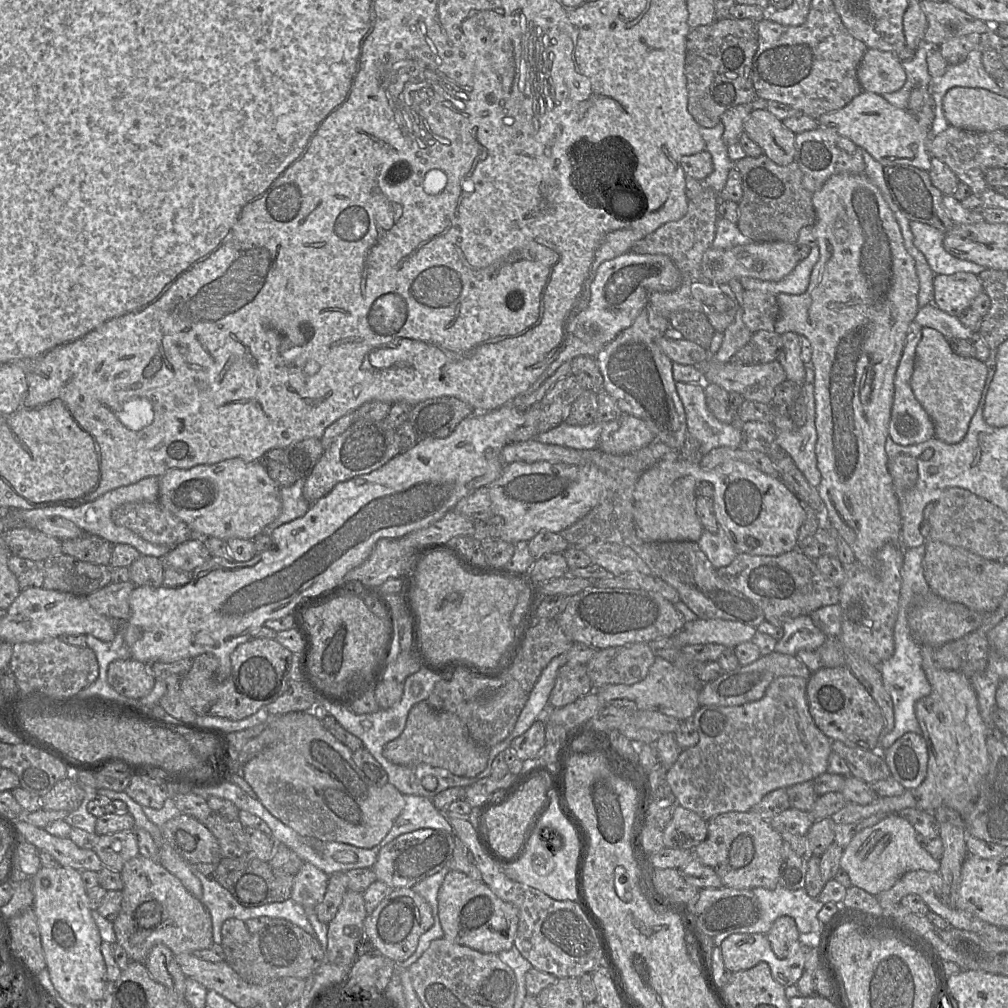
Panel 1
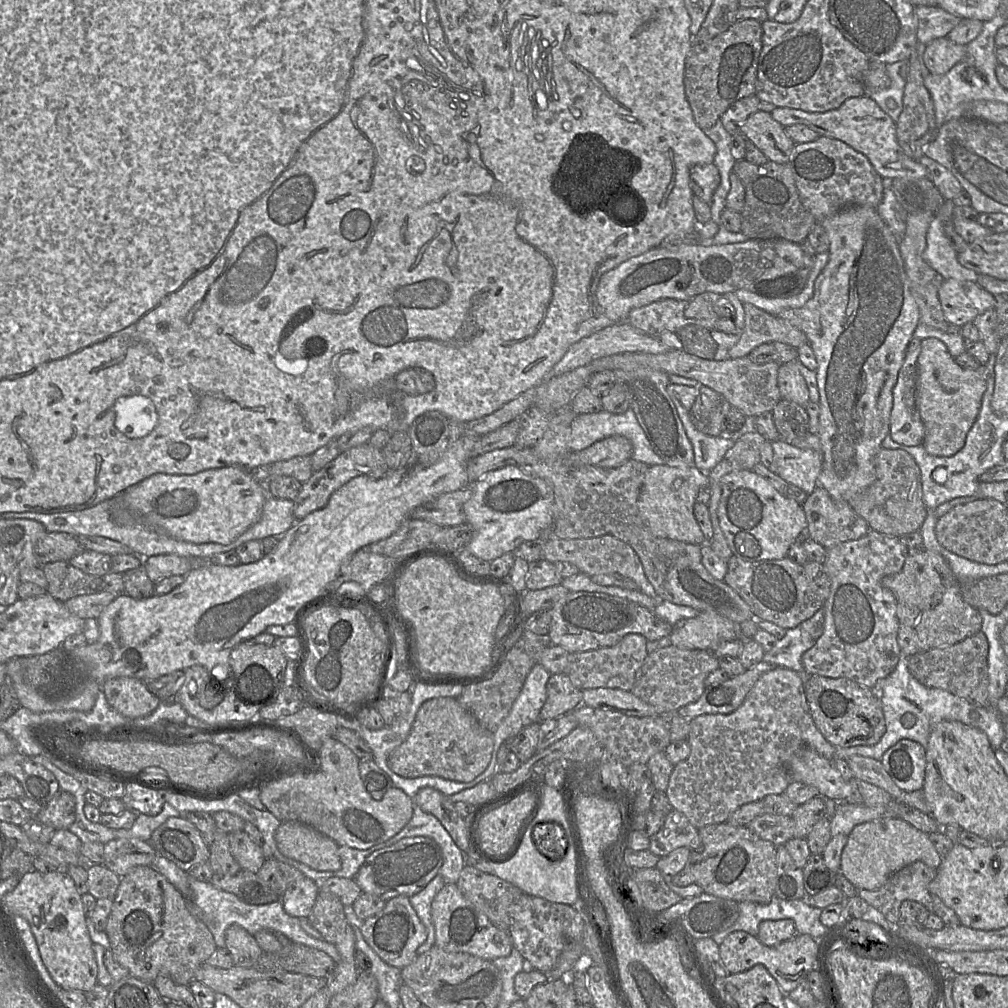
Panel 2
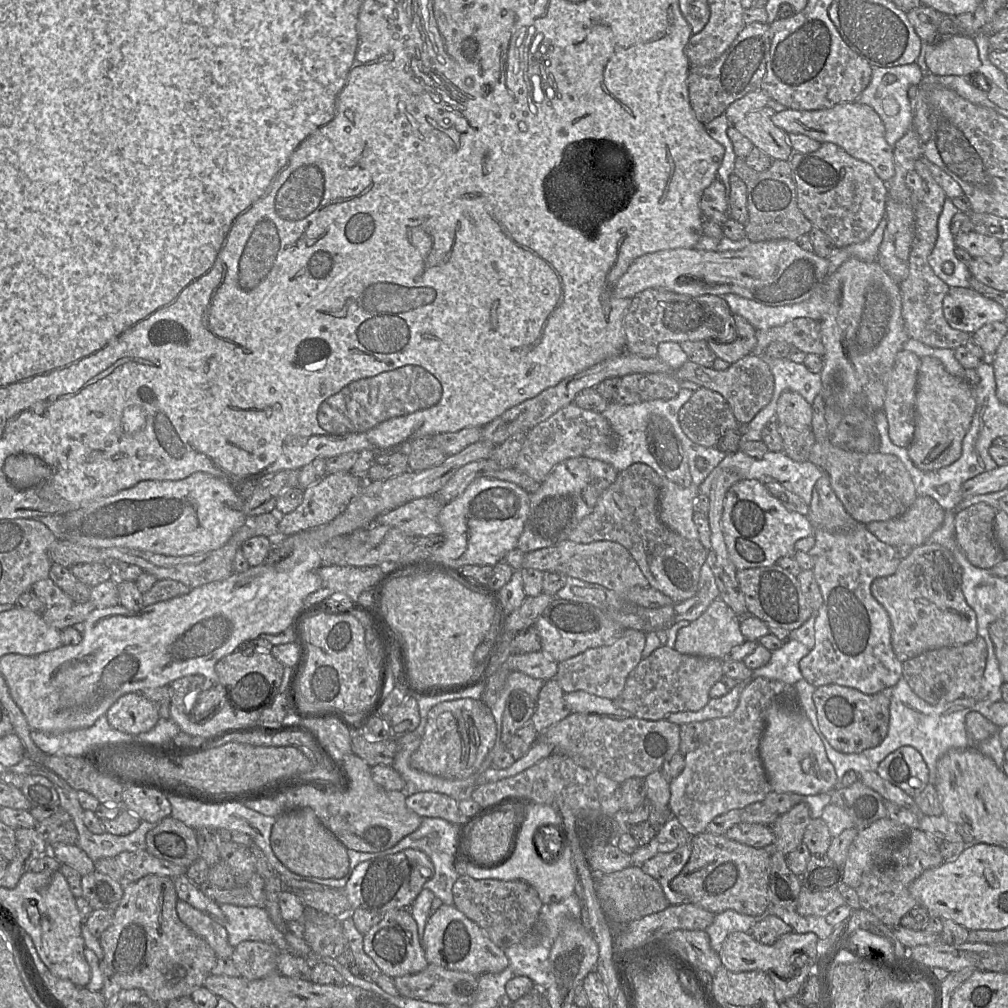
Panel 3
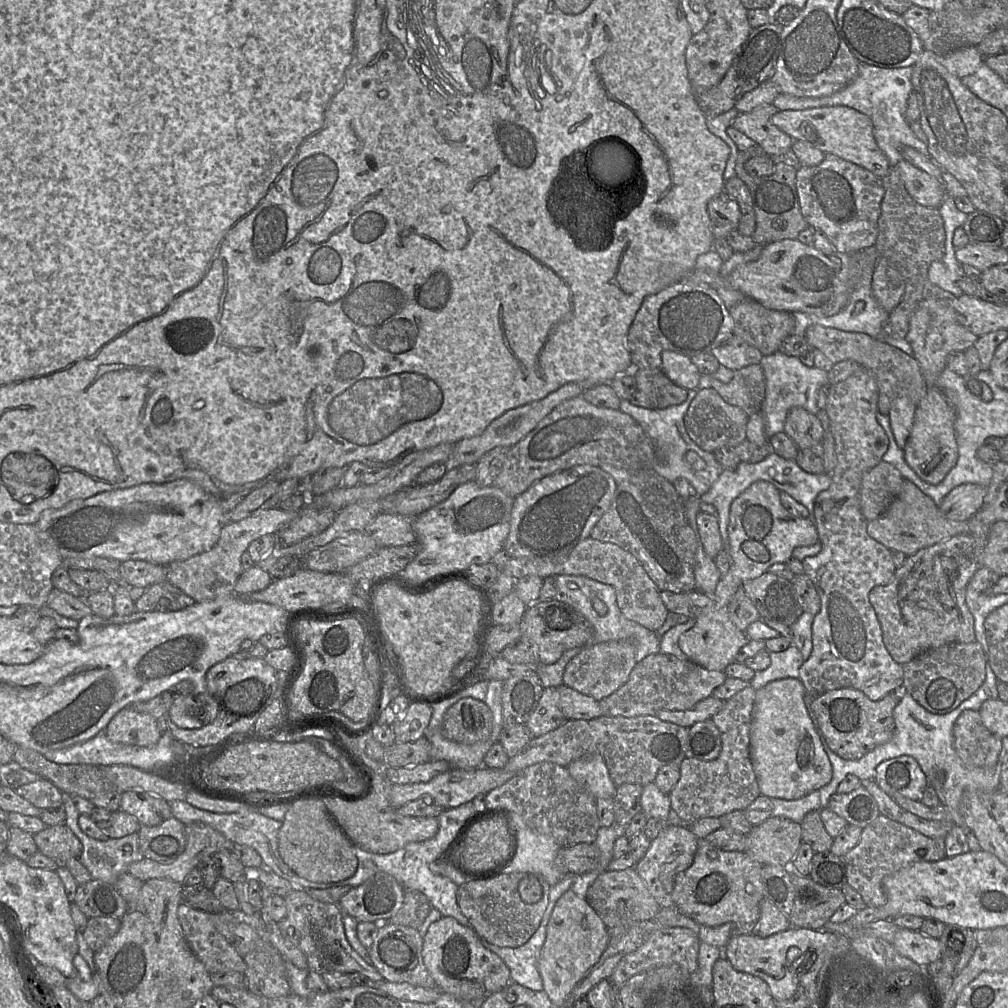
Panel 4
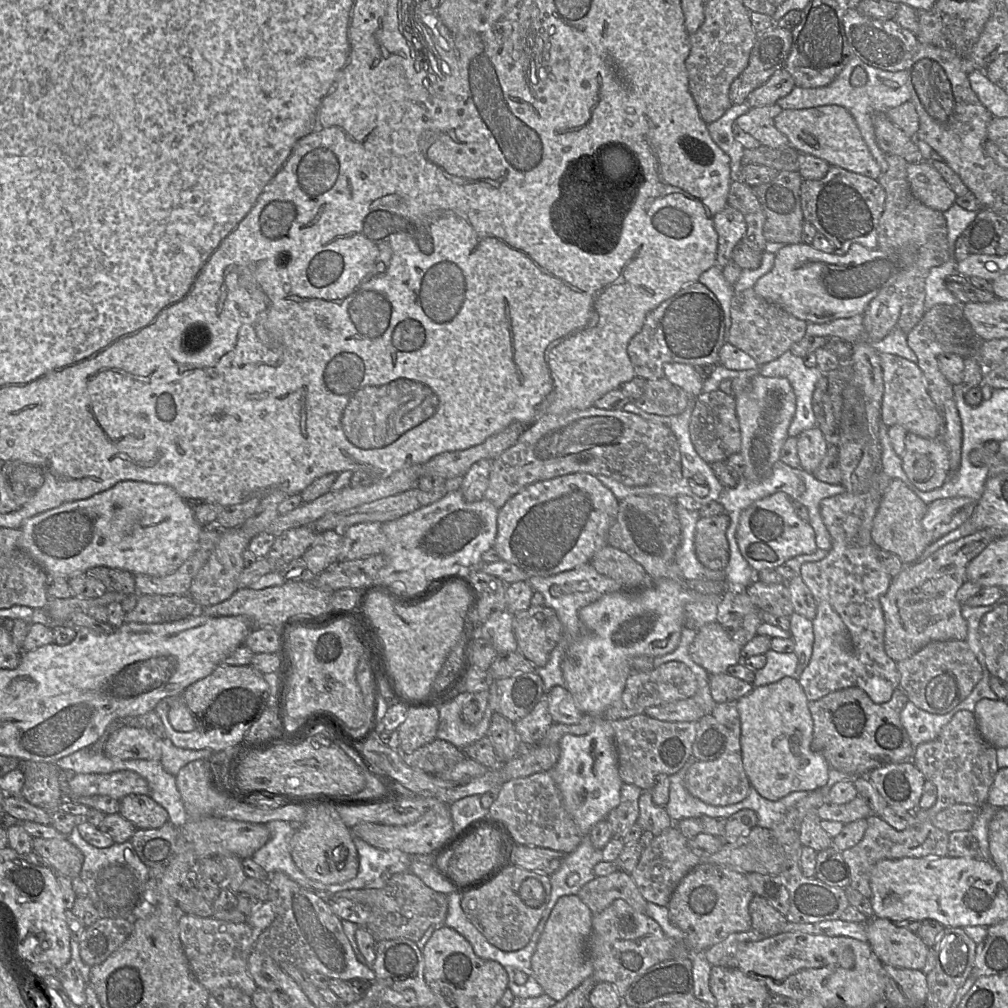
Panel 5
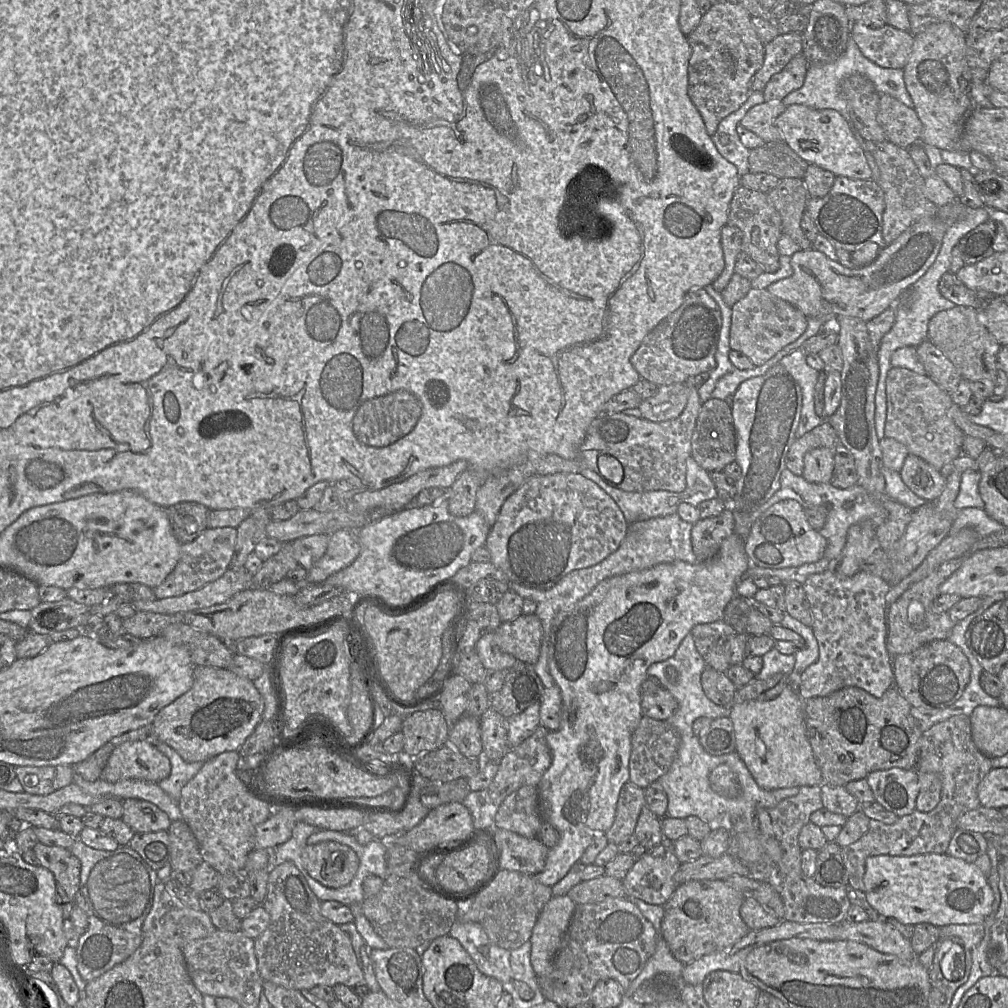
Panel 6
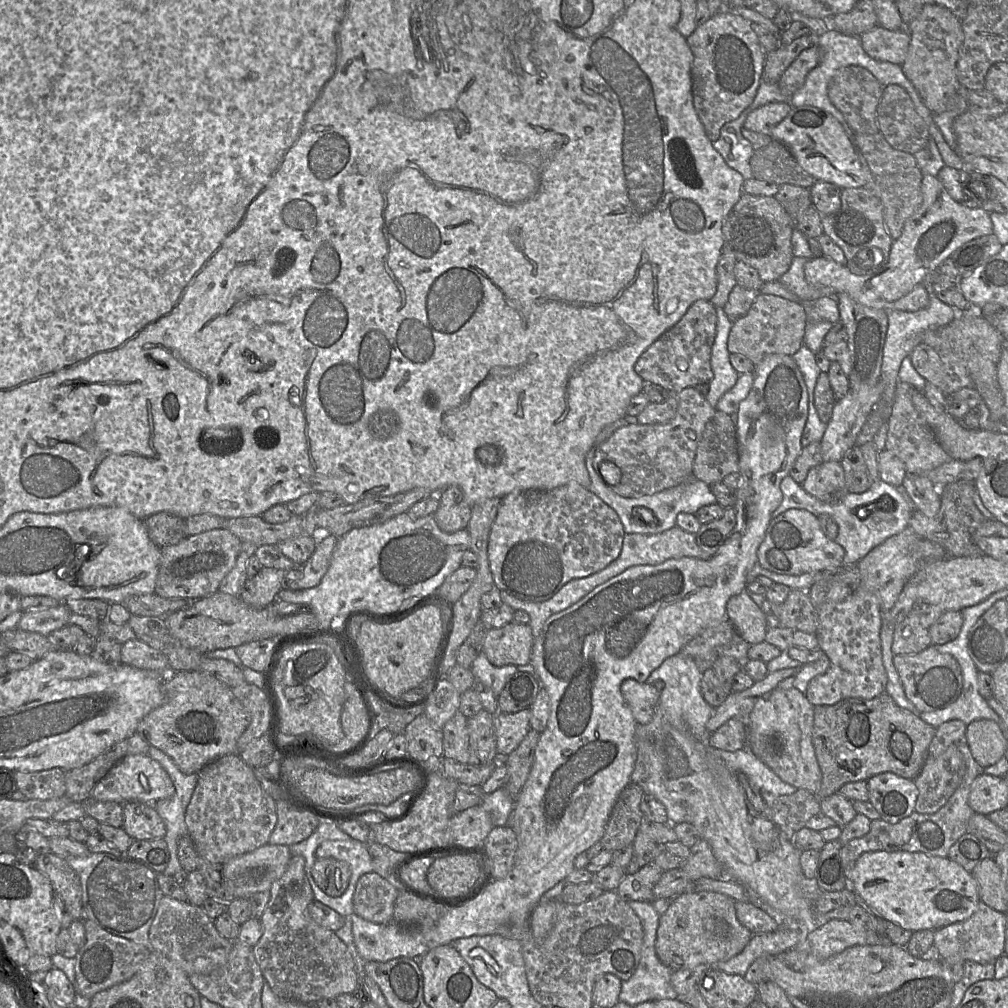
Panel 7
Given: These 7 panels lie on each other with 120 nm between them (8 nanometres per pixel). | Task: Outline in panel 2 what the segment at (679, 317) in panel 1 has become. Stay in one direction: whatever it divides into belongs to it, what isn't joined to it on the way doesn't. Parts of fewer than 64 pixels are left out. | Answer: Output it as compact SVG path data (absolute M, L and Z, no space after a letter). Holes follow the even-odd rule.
M690 324L678 329L676 335L683 345L683 351L687 354L702 359L714 360L718 346L708 329Z

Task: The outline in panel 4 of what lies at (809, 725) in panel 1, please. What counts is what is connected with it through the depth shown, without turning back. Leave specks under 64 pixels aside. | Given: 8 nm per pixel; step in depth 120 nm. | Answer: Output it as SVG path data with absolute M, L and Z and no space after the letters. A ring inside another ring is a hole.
M752 686L744 688L725 701L723 708L711 718L721 734L722 750L717 759L703 761L686 757L681 762L680 779L669 793L669 799L671 810L675 812L683 824L690 826L702 818L719 818L732 811L744 811L761 795L749 753L750 726L755 693L756 690Z

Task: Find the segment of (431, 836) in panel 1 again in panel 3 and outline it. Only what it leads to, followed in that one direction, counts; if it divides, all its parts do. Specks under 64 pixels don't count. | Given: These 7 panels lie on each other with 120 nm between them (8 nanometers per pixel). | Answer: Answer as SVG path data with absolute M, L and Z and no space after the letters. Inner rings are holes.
M407 848L359 863L352 872L344 893L352 909L362 908L379 914L385 914L394 908L410 909L433 874L434 866L429 857L420 850Z

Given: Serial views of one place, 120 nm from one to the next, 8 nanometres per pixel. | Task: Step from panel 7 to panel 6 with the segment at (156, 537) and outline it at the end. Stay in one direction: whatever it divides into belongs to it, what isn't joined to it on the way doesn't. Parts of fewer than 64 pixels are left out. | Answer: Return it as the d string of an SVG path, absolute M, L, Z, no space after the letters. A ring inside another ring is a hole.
M181 502L166 509L171 532L180 545L196 539L207 529L207 517L211 509L197 502Z

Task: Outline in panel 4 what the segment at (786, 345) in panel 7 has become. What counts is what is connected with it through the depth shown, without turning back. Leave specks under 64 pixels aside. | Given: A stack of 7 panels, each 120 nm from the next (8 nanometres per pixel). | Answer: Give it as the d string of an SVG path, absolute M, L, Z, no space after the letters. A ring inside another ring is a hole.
M748 297L731 307L729 313L734 336L758 349L762 356L778 352L783 340L794 334L792 313L766 308Z

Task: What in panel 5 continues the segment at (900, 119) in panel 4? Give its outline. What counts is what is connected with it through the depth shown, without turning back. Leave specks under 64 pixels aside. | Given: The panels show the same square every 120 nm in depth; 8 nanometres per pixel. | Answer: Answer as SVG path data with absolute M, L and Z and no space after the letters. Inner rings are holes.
M851 51L848 63L830 84L818 88L802 88L795 86L787 96L778 99L776 104L778 104L782 109L804 109L824 105L838 105L844 107L854 118L860 133L873 158L878 163L881 172L885 173L888 170L888 164L885 158L885 153L878 147L876 143L872 116L876 112L886 113L886 111L889 109L900 106L904 102L910 100L907 79L907 70L891 72L873 67L863 62ZM857 67L864 69L867 74L867 81L864 85L854 87L850 83L850 76L853 70ZM885 80L896 82L897 87L888 87L884 83Z

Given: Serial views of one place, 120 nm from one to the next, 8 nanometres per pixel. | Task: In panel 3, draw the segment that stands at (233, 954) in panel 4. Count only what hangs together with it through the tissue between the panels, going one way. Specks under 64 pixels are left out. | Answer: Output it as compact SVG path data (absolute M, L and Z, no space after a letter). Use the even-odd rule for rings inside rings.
M179 899L176 903L176 911L179 919L210 945L217 958L231 958L235 947L229 944L228 933L224 926Z

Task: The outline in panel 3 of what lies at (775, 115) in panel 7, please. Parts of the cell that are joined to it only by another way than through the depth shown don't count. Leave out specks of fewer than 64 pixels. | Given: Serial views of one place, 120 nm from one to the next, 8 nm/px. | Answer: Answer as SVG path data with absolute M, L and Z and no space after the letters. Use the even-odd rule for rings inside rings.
M769 106L754 110L733 124L752 144L773 160L789 160L793 149L788 142L788 133L776 126L771 117L776 113Z

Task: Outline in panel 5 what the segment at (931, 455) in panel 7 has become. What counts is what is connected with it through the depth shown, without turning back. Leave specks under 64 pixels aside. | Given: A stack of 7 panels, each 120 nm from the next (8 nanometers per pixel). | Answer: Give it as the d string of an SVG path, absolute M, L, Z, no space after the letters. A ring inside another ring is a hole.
M880 353L879 358L884 383L881 421L888 427L900 425L907 433L922 438L938 438L941 419L927 391L925 378L918 364L888 353Z

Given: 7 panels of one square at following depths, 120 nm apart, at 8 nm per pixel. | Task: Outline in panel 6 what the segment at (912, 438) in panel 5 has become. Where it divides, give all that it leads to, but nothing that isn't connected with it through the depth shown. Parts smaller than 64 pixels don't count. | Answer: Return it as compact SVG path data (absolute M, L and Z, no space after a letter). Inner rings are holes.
M912 454L907 455L900 476L913 493L930 503L934 503L944 489L944 473Z

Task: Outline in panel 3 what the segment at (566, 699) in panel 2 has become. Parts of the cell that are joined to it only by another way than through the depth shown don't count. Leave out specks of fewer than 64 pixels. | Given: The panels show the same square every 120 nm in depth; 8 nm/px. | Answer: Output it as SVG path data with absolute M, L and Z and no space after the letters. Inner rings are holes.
M556 678L547 680L544 683L531 718L531 723L538 733L545 731L571 713L564 695L565 692Z

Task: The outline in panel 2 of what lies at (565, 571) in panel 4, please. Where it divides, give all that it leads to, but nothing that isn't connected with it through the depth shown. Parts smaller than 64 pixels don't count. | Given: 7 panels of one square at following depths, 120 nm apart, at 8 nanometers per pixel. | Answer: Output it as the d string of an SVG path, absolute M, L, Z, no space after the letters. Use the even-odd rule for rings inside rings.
M611 535L580 539L559 539L551 536L548 539L544 539L542 559L552 563L559 561L570 562L580 572L590 577L597 574L619 574L628 577L637 584L638 589L643 594L660 600L654 587L646 577L643 565L636 552L630 545Z

